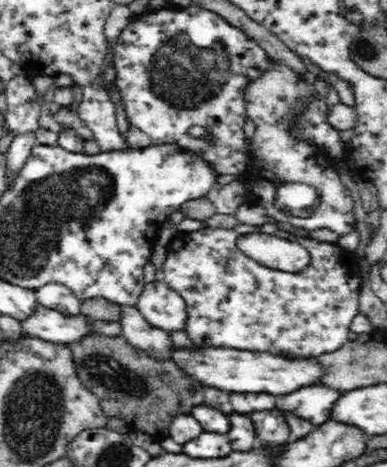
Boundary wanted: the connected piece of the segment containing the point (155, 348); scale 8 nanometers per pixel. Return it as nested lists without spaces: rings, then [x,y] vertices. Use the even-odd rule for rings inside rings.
[[[123,306],[121,308],[122,336],[137,350],[148,354],[149,358],[159,361],[170,360],[171,352],[176,353],[171,335],[165,330],[149,325],[136,307]]]

